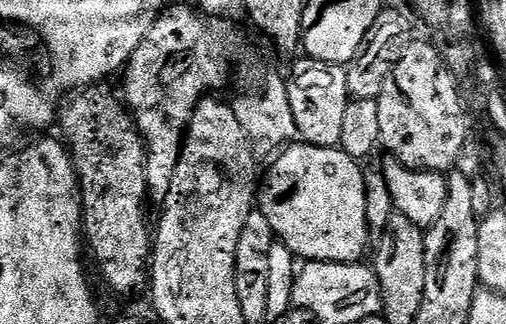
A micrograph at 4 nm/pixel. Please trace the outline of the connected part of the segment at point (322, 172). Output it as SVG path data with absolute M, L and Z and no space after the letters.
M295 142L279 151L273 157L270 169L265 169L264 179L261 181L258 194L256 197L257 211L264 214L264 218L268 218L268 226L272 226L275 237L284 246L288 246L288 250L294 252L295 257L301 258L303 261L326 260L329 264L357 264L363 259L362 256L366 252L366 239L372 236L370 231L370 223L366 220L366 211L364 210L364 194L366 187L364 186L364 168L359 161L353 160L349 154L343 152L341 147L321 148L320 146L312 146L305 142Z

